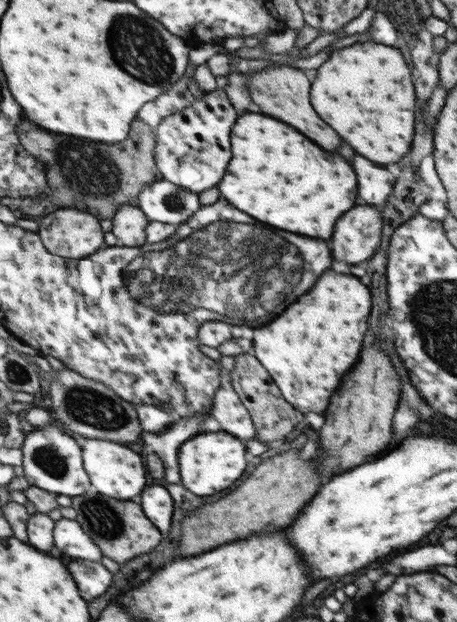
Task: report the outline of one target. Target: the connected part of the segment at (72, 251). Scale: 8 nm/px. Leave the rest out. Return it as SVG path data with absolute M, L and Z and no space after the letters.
M61 209L38 218L38 222L37 232L45 247L58 256L80 260L107 247L101 223L91 213Z

